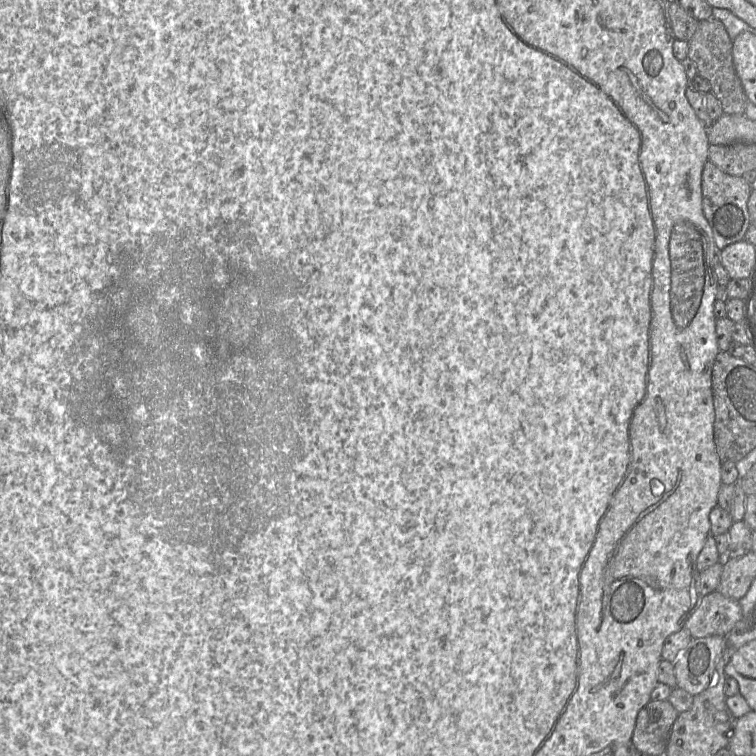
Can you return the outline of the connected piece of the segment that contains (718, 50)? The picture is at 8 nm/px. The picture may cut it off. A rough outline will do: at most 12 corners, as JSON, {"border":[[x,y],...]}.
{"border":[[720,20],[698,23],[688,57],[710,82],[724,114],[749,100],[734,67],[733,40]]}

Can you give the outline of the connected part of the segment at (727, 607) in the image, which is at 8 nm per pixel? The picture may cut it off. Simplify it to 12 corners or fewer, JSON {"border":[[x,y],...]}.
{"border":[[702,596],[685,624],[692,638],[726,637],[742,618],[738,601]]}

